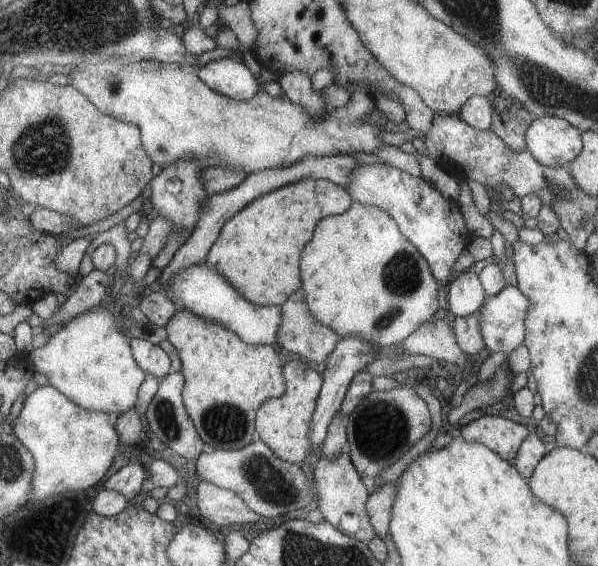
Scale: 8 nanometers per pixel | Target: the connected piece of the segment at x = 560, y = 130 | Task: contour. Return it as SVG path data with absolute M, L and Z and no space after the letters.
M536 116L525 131L525 151L546 167L570 163L582 151L582 133L556 116Z

